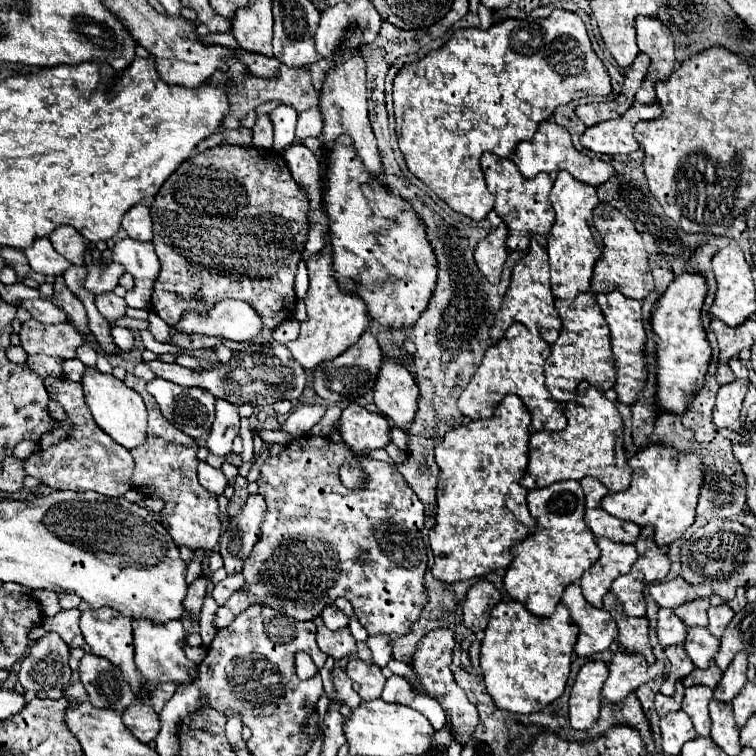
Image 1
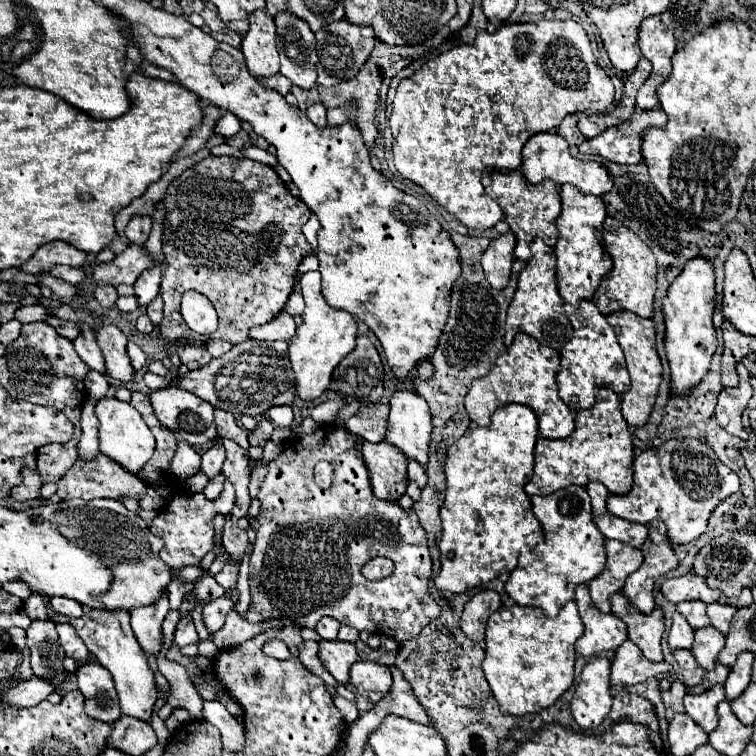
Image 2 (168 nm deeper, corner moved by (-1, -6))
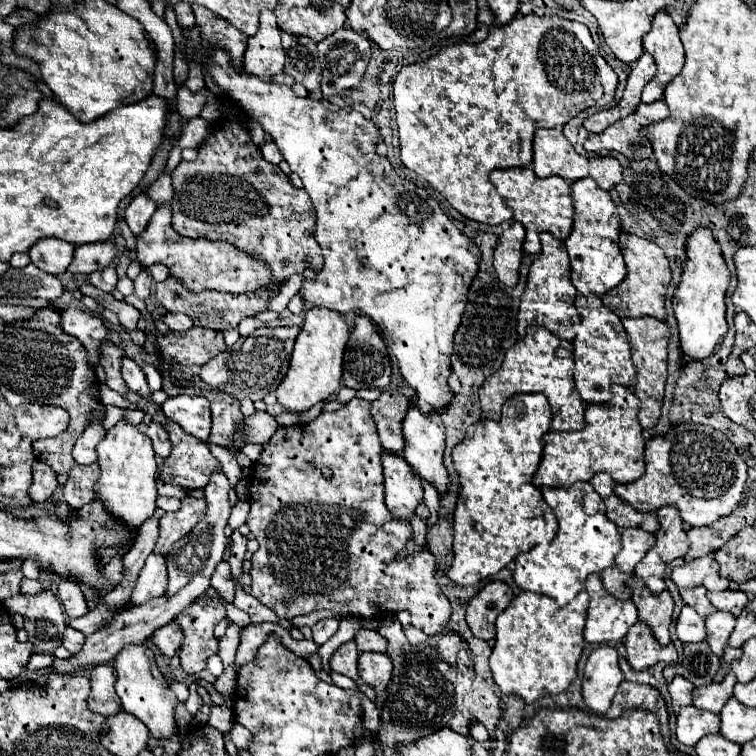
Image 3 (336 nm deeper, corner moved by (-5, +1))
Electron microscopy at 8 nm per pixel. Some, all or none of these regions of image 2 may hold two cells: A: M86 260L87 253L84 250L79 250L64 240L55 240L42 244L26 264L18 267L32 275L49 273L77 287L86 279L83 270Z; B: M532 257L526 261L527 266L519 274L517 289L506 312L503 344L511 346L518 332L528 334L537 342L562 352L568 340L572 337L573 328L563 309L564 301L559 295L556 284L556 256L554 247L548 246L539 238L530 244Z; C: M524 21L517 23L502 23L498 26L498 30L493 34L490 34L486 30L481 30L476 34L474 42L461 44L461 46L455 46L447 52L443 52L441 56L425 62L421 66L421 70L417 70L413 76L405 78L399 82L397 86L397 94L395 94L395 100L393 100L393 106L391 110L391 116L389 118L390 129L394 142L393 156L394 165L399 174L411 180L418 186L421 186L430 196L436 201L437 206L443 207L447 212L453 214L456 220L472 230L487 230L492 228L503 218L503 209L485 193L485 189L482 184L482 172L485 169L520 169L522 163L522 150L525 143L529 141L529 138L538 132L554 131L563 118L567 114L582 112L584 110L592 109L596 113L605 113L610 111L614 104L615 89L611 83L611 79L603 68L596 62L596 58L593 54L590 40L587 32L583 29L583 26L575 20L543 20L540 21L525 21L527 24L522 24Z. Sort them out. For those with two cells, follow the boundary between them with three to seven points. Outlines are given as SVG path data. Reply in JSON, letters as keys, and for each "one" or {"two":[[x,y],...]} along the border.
{"A":{"two":[[82,269],[65,264],[55,264],[48,272]]},"B":"one","C":"one"}

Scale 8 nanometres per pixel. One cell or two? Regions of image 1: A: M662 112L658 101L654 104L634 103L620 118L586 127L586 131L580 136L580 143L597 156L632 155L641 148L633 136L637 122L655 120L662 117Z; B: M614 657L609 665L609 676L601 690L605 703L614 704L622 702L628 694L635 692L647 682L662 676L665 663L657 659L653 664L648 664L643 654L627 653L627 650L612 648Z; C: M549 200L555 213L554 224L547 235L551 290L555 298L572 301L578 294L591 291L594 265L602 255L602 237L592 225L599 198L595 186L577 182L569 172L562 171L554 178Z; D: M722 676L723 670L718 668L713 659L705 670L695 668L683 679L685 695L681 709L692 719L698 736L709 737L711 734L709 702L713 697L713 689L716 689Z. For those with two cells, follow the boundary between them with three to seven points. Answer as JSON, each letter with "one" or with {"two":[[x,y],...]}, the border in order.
{"A":"one","B":"one","C":"one","D":{"two":[[685,688],[690,685],[704,684],[712,689]]}}

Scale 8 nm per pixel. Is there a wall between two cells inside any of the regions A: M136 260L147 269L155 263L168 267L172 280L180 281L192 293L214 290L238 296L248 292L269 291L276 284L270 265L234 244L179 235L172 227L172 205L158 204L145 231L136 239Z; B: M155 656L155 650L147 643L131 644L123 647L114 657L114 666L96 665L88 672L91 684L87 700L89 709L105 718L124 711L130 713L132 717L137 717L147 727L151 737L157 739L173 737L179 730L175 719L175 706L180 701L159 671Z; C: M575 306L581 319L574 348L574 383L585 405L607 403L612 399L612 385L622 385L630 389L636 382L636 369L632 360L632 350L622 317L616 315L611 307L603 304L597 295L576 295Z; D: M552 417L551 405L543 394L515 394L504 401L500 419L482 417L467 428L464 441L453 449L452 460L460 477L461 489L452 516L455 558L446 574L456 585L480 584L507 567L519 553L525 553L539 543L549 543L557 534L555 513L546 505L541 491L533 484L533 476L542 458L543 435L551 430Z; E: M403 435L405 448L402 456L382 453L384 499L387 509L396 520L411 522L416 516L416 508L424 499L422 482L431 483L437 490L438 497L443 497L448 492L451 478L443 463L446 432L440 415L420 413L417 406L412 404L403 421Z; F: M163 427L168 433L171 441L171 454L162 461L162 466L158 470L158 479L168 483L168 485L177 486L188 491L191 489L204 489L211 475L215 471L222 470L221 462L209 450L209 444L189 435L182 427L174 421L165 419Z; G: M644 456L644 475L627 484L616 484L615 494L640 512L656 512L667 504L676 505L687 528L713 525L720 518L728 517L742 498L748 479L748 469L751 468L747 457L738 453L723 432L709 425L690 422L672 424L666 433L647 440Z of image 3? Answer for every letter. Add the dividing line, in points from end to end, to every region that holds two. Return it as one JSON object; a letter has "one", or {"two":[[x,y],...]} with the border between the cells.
{"A":"one","B":{"two":[[114,666],[116,678],[113,685],[122,710]]},"C":"one","D":"one","E":{"two":[[402,456],[410,470],[421,482]]},"F":"one","G":"one"}

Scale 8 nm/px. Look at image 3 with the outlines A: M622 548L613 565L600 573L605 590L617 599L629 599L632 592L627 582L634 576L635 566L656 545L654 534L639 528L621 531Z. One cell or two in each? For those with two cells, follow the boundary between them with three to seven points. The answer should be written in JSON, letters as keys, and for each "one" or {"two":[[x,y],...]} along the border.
{"A":"one"}

